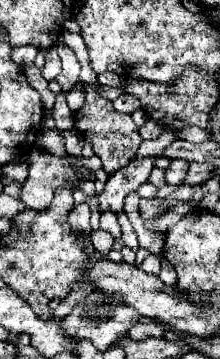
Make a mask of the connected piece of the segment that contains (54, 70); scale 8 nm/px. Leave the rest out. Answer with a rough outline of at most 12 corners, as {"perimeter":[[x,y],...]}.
{"perimeter":[[54,48],[46,52],[42,76],[56,80],[60,74],[60,56]]}

